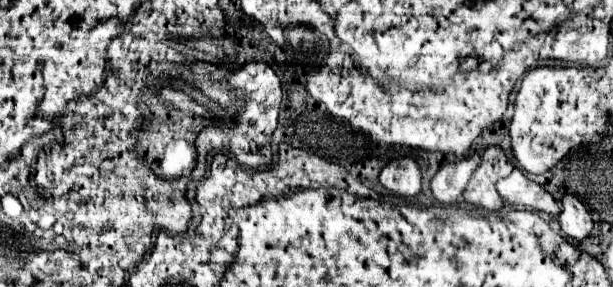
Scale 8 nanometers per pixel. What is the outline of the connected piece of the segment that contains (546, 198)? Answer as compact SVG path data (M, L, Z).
M515 168L507 178L501 178L497 182L497 192L501 194L503 202L507 202L507 204L529 206L533 210L549 212L553 216L557 216L561 212L559 204L553 200L553 196L549 192L545 192L533 180L525 178L525 174L519 168Z

